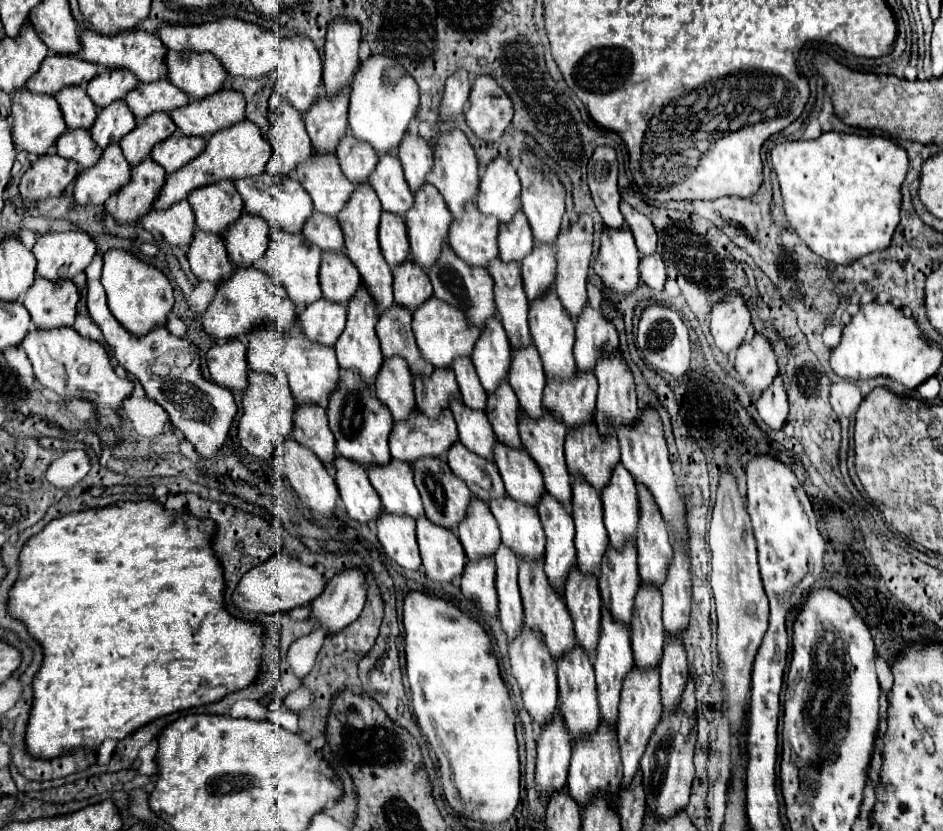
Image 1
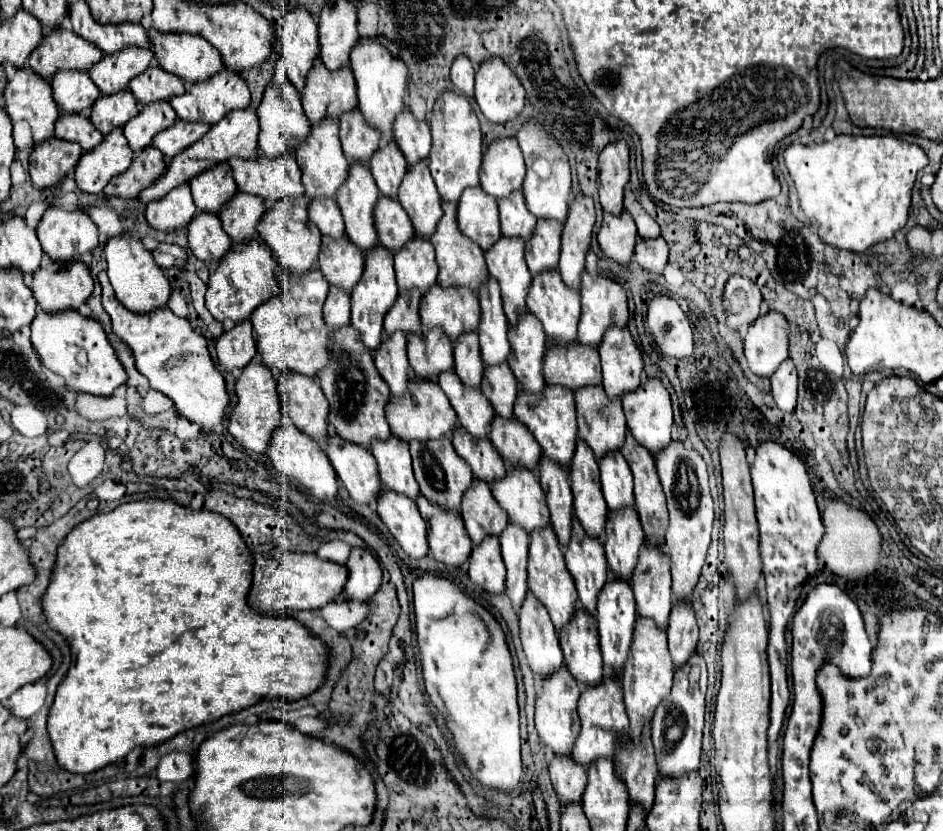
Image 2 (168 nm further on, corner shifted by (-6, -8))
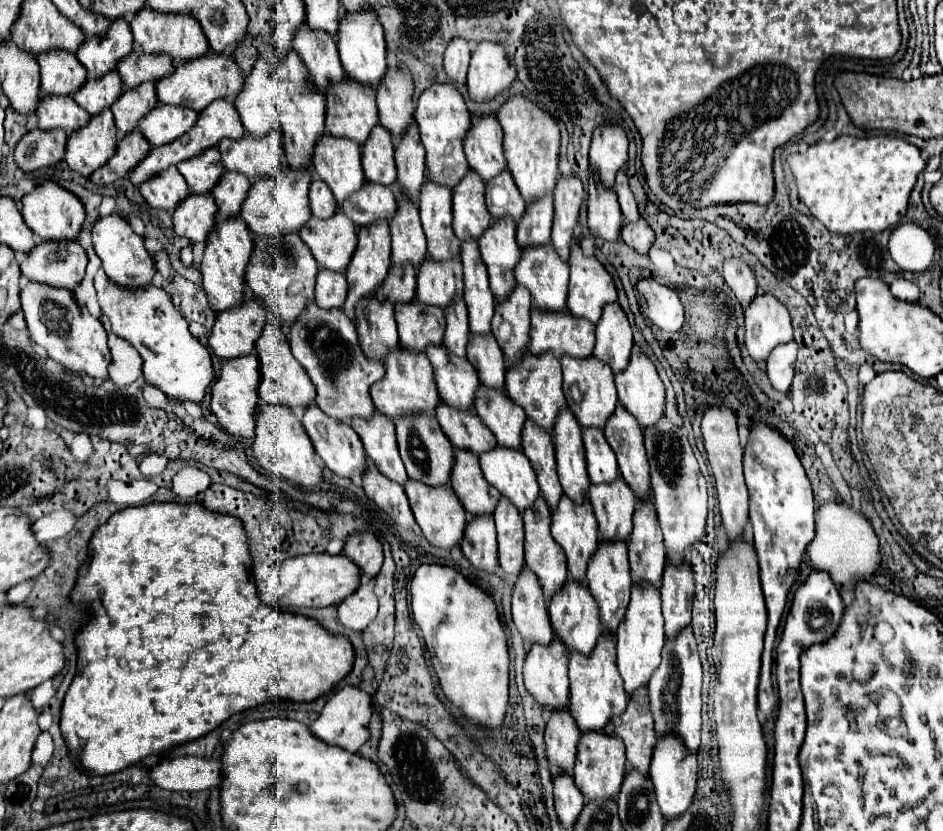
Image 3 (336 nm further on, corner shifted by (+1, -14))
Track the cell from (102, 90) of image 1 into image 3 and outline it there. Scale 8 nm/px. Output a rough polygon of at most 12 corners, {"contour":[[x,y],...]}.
{"contour":[[125,18],[111,20],[103,38],[87,38],[77,50],[89,78],[117,68],[131,52]]}

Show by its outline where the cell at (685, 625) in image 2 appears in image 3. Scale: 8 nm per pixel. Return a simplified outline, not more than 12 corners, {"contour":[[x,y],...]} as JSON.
{"contour":[[691,564],[667,566],[663,598],[665,636],[691,624]]}

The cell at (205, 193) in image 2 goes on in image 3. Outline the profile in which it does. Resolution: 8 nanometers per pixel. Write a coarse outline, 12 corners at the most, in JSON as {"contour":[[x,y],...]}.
{"contour":[[217,148],[179,162],[189,190],[211,192],[225,172]]}

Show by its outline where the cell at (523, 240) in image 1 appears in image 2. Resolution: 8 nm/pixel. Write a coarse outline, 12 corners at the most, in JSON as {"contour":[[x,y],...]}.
{"contour":[[522,192],[498,202],[502,236],[528,242],[536,218]]}

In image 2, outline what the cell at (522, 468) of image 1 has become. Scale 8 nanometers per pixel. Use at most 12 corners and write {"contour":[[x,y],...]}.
{"contour":[[518,420],[492,422],[504,462],[536,472],[542,450]]}

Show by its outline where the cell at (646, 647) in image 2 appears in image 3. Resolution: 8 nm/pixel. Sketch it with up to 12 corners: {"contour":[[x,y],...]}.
{"contour":[[631,590],[617,630],[625,692],[645,686],[665,644],[661,592]]}

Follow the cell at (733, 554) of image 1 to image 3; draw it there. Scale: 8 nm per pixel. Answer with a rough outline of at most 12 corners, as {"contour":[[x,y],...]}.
{"contour":[[703,412],[705,452],[733,542],[745,530],[749,492],[735,412]]}

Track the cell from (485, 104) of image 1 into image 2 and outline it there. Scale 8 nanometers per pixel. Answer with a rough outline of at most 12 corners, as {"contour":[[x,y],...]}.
{"contour":[[498,58],[478,68],[474,98],[486,120],[514,120],[520,80]]}

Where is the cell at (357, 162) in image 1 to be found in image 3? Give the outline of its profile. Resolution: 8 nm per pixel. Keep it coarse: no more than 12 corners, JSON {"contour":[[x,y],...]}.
{"contour":[[347,76],[331,86],[329,134],[363,144],[377,122],[375,90]]}

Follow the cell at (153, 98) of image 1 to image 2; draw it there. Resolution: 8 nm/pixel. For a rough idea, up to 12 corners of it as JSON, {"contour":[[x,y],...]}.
{"contour":[[152,66],[128,88],[146,106],[186,92],[178,76]]}

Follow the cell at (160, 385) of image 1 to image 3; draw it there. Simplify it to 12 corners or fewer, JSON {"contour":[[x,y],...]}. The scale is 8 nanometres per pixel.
{"contour":[[95,274],[111,330],[141,354],[147,382],[201,402],[211,352],[171,296]]}

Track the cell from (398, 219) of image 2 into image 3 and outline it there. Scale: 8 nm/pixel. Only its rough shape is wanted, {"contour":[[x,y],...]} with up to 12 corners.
{"contour":[[363,182],[341,212],[357,226],[391,220],[397,208],[389,186]]}

